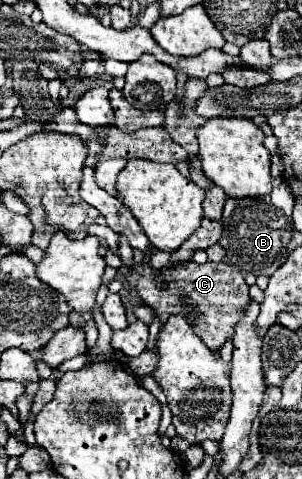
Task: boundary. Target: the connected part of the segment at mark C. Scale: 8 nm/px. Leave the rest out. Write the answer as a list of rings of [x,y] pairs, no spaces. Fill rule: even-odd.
[[[189,260],[187,264],[161,270],[151,268],[151,264],[137,264],[127,272],[127,280],[139,290],[143,302],[155,310],[161,324],[165,324],[169,316],[185,316],[195,334],[211,350],[221,350],[223,344],[233,338],[235,324],[243,318],[245,304],[249,304],[249,286],[241,270],[225,262],[195,264]]]

